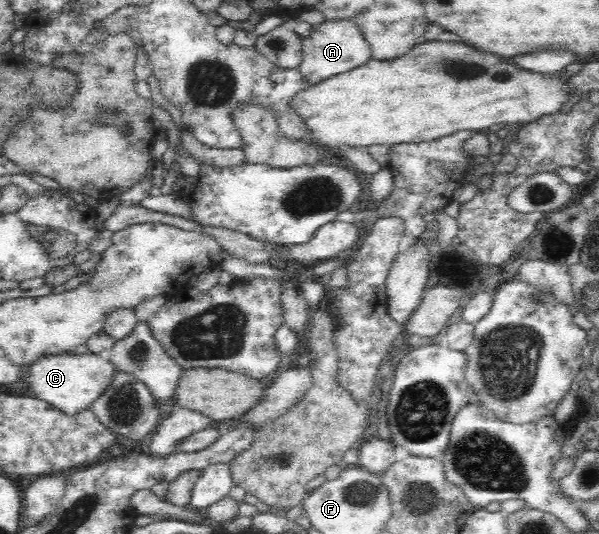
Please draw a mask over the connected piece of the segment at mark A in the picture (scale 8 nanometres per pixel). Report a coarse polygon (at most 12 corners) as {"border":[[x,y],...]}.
{"border":[[350,20],[316,25],[298,71],[309,86],[370,61]]}

